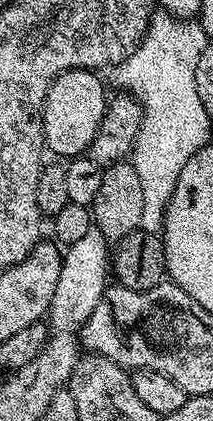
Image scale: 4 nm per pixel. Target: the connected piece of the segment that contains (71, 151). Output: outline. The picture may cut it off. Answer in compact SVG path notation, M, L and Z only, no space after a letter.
M86 68L66 70L54 78L46 94L44 112L40 115L44 127L44 147L56 158L75 158L87 153L100 133L100 123L108 108L109 97L104 96L104 84L95 71Z

